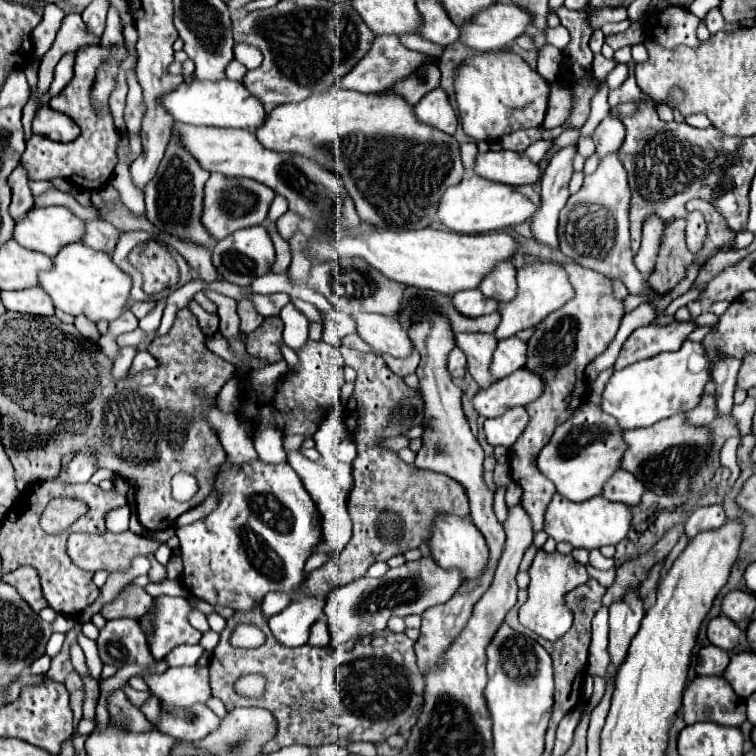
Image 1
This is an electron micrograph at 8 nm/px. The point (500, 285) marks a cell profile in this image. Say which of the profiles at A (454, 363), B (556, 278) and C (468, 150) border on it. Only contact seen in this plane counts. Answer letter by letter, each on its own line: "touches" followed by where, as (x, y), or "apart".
A: apart
B: touches (516, 288)
C: apart

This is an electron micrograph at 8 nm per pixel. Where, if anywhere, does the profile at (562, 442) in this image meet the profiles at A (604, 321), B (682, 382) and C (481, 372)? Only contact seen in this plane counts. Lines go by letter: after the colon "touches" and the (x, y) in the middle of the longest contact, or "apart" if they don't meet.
A: touches (547, 443)
B: touches (610, 415)
C: apart

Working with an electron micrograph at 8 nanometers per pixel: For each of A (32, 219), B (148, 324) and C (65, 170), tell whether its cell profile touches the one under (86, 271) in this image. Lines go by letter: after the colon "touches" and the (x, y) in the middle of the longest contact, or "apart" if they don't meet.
A: touches (62, 245)
B: apart
C: apart

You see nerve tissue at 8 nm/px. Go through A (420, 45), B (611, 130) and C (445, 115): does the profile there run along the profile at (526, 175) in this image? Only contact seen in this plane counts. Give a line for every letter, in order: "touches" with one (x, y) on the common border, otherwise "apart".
A: apart
B: apart
C: apart

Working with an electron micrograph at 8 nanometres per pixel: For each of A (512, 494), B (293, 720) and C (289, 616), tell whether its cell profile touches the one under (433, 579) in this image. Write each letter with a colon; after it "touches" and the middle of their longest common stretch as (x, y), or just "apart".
A: apart
B: touches (352, 647)
C: touches (324, 607)

